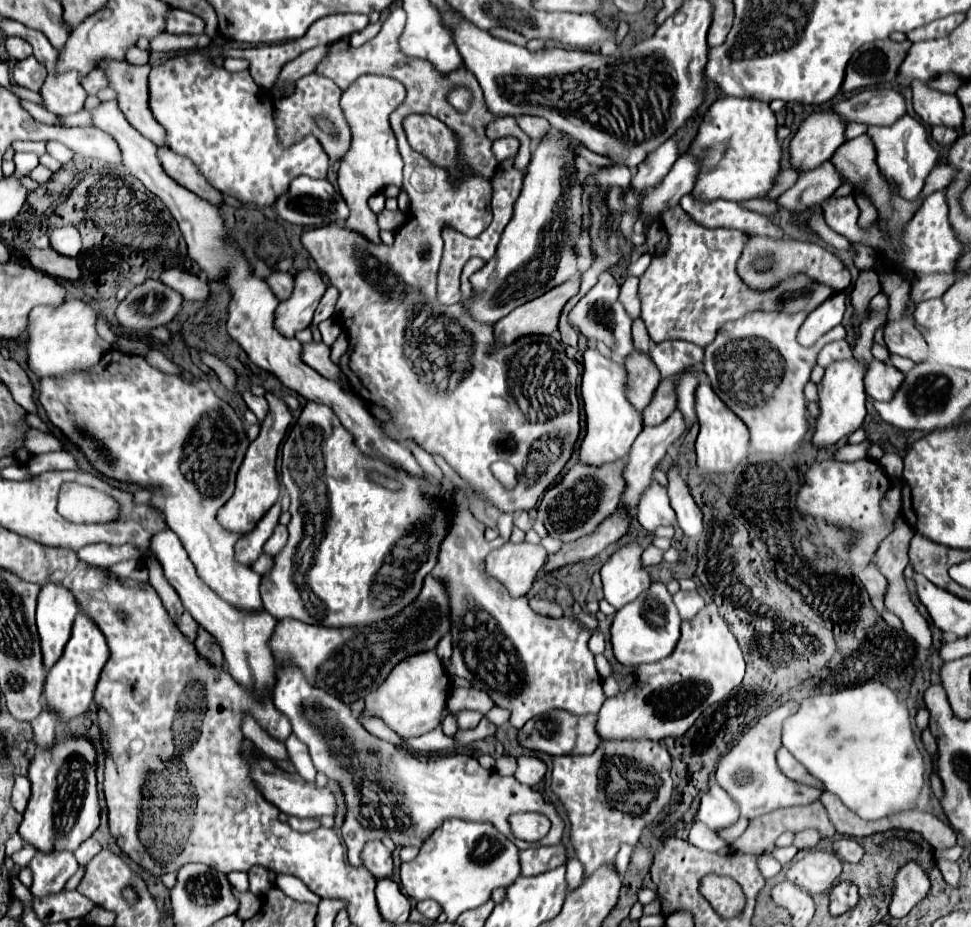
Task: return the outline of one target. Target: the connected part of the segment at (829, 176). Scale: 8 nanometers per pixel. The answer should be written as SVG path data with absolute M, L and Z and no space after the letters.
M825 161L813 171L803 171L797 183L777 197L777 205L779 209L785 209L789 213L801 213L813 209L819 203L823 203L827 195L831 195L841 183L843 179L835 171L833 163Z

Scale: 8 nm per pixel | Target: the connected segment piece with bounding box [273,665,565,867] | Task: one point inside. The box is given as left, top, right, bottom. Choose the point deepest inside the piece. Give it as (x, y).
(398, 796)

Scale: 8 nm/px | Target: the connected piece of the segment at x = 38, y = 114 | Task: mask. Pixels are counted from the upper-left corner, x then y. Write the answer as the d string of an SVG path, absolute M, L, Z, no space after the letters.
M21 99L21 104L23 105L23 108L26 109L35 120L47 125L58 124L59 117L57 115L43 109L36 103Z

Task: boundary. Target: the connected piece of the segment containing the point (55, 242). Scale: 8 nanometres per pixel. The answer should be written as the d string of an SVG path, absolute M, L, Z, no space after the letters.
M73 225L55 229L51 233L51 247L67 257L77 257L81 251L81 235Z

